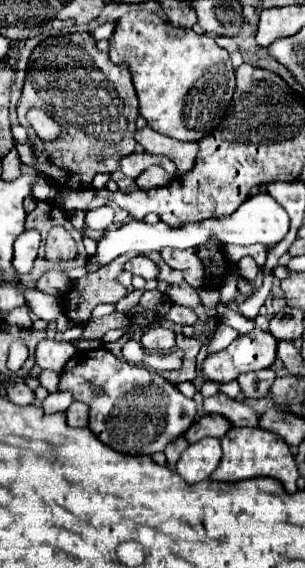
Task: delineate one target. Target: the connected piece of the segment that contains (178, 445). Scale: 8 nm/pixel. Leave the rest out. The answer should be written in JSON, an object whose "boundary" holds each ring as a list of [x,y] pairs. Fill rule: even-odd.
{"boundary":[[[180,436],[178,440],[174,440],[174,442],[170,442],[170,444],[166,446],[166,450],[164,450],[164,454],[166,454],[166,466],[168,466],[170,470],[174,470],[180,454],[182,454],[186,448],[188,448],[188,444],[186,444],[184,436]]]}

